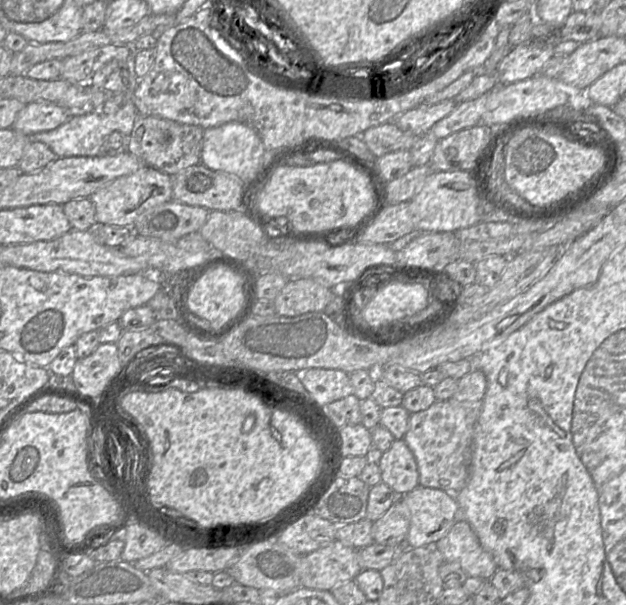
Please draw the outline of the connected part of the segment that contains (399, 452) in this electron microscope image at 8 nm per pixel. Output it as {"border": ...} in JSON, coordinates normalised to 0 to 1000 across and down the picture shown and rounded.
{"border":[[[631,726],[604,765],[609,795],[637,821],[669,802],[669,780],[663,755],[644,726]]]}

